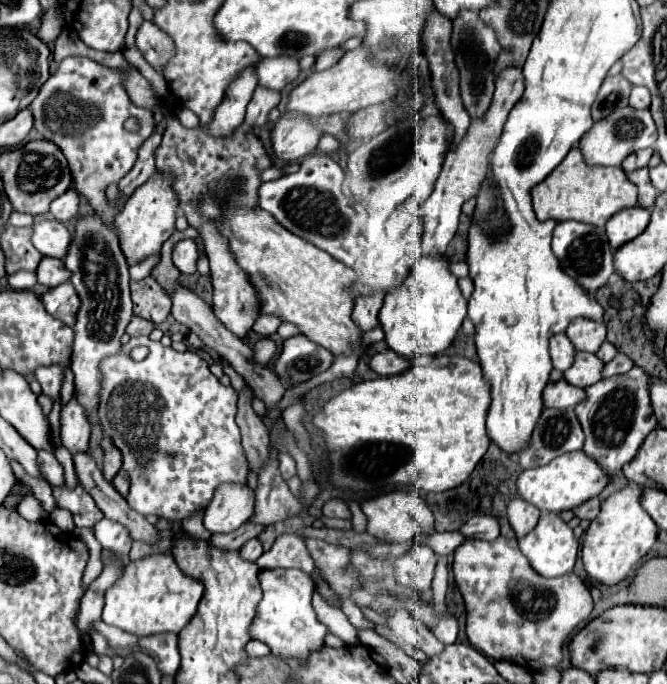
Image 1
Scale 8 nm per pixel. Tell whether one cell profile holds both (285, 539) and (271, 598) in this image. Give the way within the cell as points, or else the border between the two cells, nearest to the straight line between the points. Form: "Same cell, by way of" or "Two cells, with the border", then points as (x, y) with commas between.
Two cells, with the border (261, 571), (276, 568), (297, 568), (298, 570), (303, 570), (304, 572), (313, 575)

